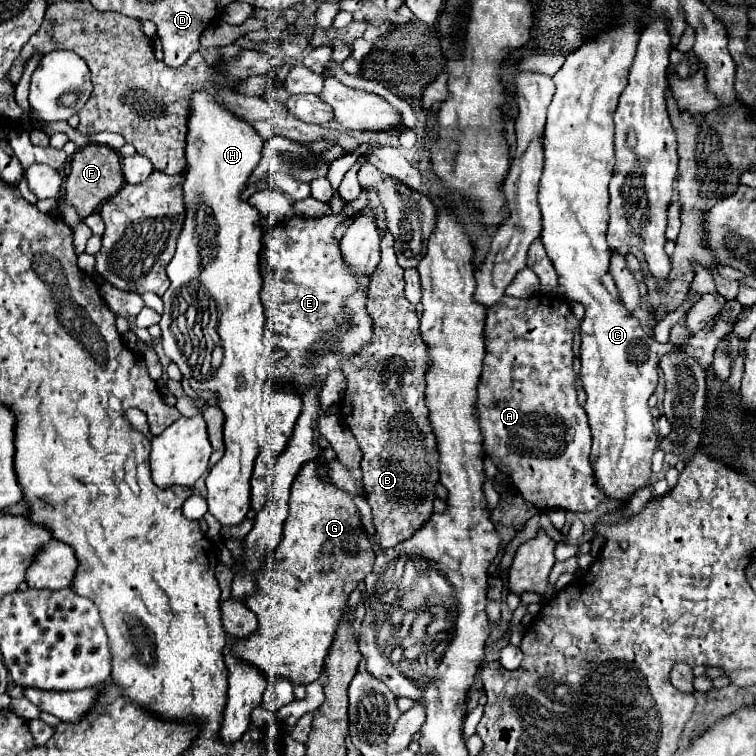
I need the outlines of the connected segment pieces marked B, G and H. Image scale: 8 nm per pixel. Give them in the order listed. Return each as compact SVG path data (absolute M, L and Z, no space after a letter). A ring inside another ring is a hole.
M387 234L381 240L381 262L375 268L375 278L371 278L367 312L375 322L375 340L367 344L359 358L353 358L343 366L347 378L347 390L341 400L341 416L347 428L353 432L363 460L363 482L367 490L367 502L373 510L377 536L383 548L391 548L411 538L427 518L435 512L435 486L439 484L439 450L437 438L429 424L429 410L425 404L425 372L427 372L427 346L419 338L419 318L415 306L405 298L405 278L403 268L397 264L393 250L393 238Z
M319 460L307 462L291 486L289 516L283 526L283 540L271 552L265 572L259 576L257 594L245 602L245 606L259 616L259 630L255 636L235 644L235 654L263 668L269 680L283 676L299 686L311 684L319 678L323 660L329 654L331 642L335 638L335 630L349 612L349 594L373 570L375 550L369 542L369 536L365 534L353 498L353 492L341 490L331 480L319 478Z
M237 42L227 46L219 46L217 64L213 64L211 86L197 90L191 96L189 104L189 122L187 122L187 172L183 182L183 202L185 202L185 222L181 236L177 240L177 252L167 266L167 276L171 280L169 290L163 294L163 316L161 316L161 332L163 332L163 350L165 354L179 366L183 376L191 382L193 390L211 390L219 396L219 408L225 414L223 440L225 454L211 468L207 476L207 504L209 512L219 520L223 528L231 528L241 524L247 518L251 504L251 474L253 462L257 456L257 414L253 400L257 400L257 362L263 354L263 328L267 322L265 306L261 300L263 278L259 274L259 252L263 246L263 228L261 228L261 212L241 198L245 192L251 174L261 162L263 154L263 138L261 134L245 120L231 112L223 102L219 102L221 90L237 92L243 80L229 80L225 66L239 56L243 48ZM219 344L223 348L223 360L219 366L213 366L209 352Z

